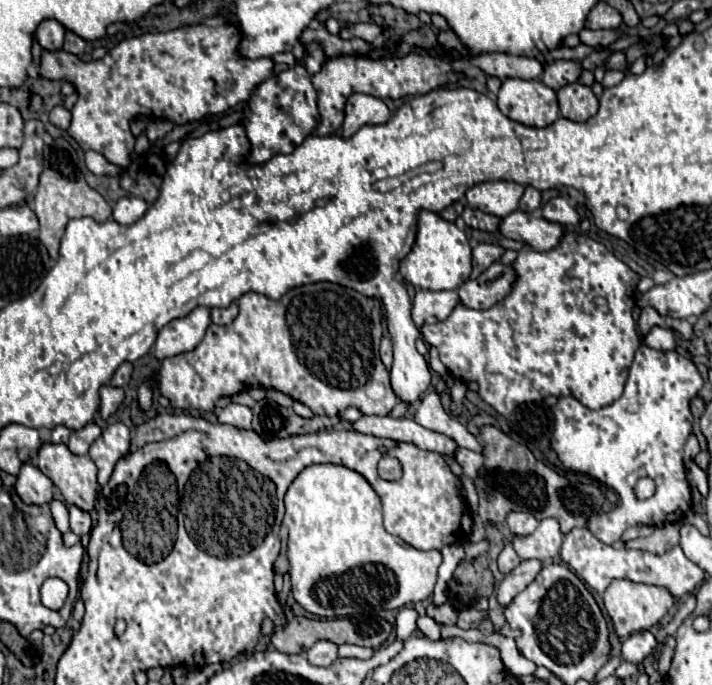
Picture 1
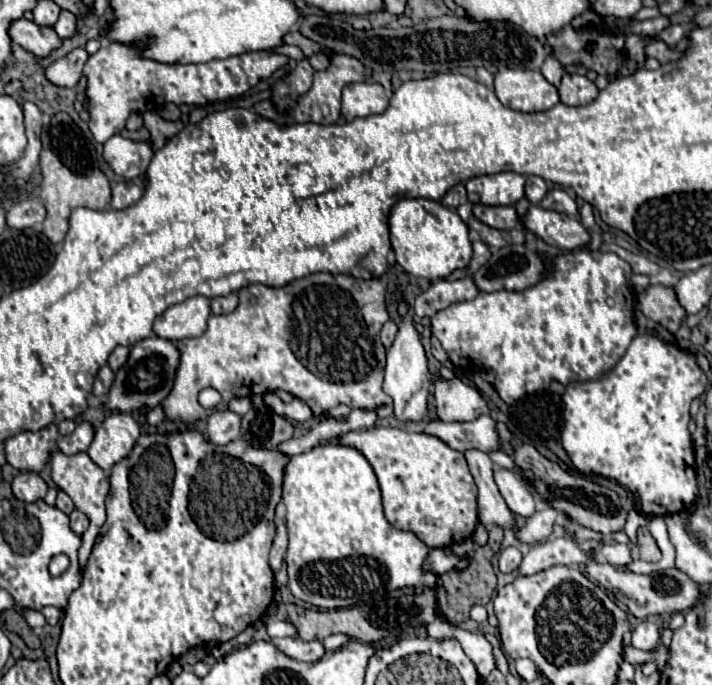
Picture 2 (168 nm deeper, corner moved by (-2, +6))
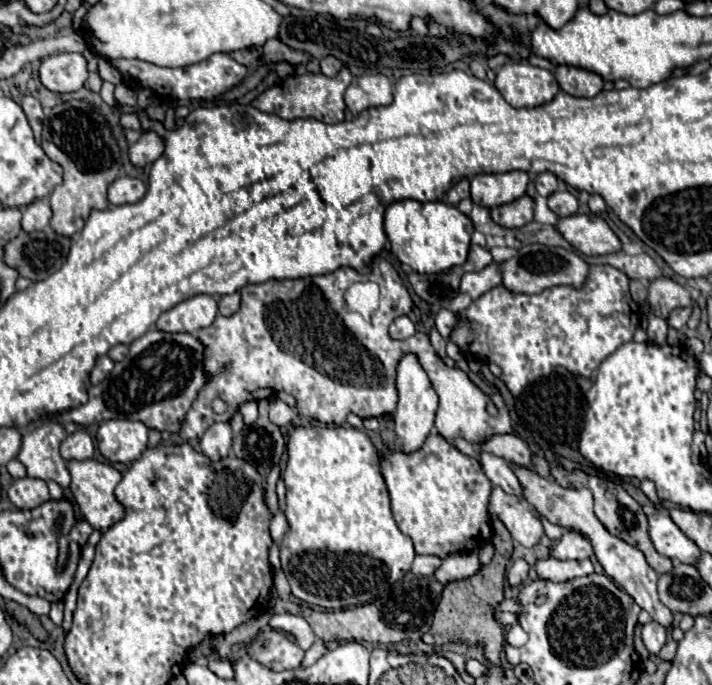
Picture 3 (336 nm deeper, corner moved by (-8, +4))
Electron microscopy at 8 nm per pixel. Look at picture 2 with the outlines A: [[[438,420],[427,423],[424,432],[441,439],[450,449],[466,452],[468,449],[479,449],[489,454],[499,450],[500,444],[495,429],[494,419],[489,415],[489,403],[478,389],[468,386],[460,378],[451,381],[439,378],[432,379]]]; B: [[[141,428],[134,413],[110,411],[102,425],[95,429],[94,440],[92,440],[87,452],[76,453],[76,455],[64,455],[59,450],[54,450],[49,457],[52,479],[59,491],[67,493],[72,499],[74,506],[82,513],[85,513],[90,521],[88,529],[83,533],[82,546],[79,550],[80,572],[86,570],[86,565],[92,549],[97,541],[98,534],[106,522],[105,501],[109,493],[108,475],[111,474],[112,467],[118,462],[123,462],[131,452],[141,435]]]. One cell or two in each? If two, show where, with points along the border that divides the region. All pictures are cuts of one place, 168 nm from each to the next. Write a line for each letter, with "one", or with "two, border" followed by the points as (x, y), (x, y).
A: two, border (488, 414), (483, 413), (469, 421), (438, 420)
B: two, border (87, 452), (89, 458), (107, 475)

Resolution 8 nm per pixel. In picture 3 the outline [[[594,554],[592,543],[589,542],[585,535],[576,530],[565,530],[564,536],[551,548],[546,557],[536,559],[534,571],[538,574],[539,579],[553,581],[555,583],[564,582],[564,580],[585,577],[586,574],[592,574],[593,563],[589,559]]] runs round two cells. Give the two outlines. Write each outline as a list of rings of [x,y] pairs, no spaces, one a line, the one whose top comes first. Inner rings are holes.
[[[565,530],[564,536],[549,551],[560,560],[589,559],[594,554],[592,543],[576,530]]]
[[[550,553],[546,557],[536,559],[534,571],[538,574],[539,579],[555,583],[585,577],[586,574],[594,572],[593,563],[591,563],[590,559],[560,560],[553,558],[553,555]]]

